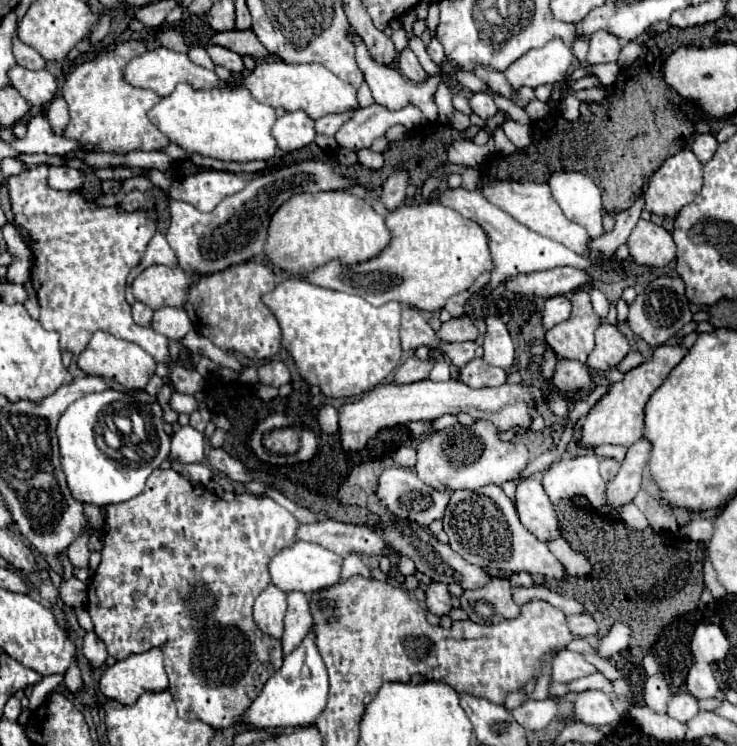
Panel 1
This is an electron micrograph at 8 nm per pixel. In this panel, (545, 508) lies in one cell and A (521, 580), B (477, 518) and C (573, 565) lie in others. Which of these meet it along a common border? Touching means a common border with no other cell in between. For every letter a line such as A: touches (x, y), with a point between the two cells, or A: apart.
A: apart
B: touches (525, 526)
C: touches (554, 539)

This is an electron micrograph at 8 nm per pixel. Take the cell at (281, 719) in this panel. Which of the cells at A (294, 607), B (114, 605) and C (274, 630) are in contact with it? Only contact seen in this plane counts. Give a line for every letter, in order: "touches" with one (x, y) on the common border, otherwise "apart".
A: touches (299, 643)
B: touches (261, 689)
C: apart

